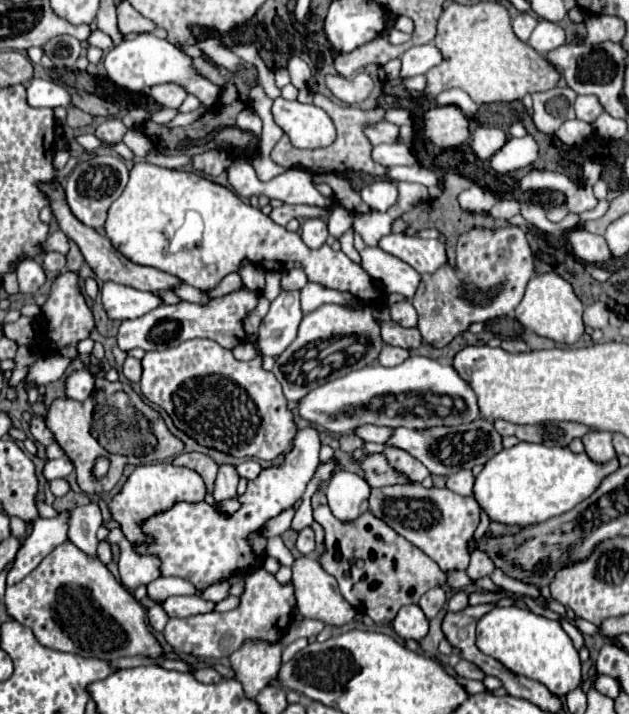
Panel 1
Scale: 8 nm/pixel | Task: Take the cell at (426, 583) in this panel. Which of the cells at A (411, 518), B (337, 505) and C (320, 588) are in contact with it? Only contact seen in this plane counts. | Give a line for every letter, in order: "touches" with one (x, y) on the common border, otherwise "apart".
A: touches (406, 539)
B: touches (341, 518)
C: touches (337, 584)

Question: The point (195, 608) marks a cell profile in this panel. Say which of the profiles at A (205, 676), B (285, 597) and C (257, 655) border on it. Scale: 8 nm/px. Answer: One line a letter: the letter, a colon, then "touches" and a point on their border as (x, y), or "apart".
A: apart
B: touches (192, 615)
C: apart

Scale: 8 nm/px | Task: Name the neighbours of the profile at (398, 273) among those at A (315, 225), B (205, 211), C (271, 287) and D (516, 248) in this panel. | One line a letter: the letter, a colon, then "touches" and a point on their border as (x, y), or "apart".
A: apart
B: touches (372, 278)
C: apart
D: touches (418, 286)

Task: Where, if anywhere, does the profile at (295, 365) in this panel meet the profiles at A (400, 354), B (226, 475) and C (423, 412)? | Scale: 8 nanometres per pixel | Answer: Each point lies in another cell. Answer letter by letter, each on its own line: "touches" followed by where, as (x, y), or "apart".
A: touches (380, 352)
B: apart
C: touches (337, 377)

